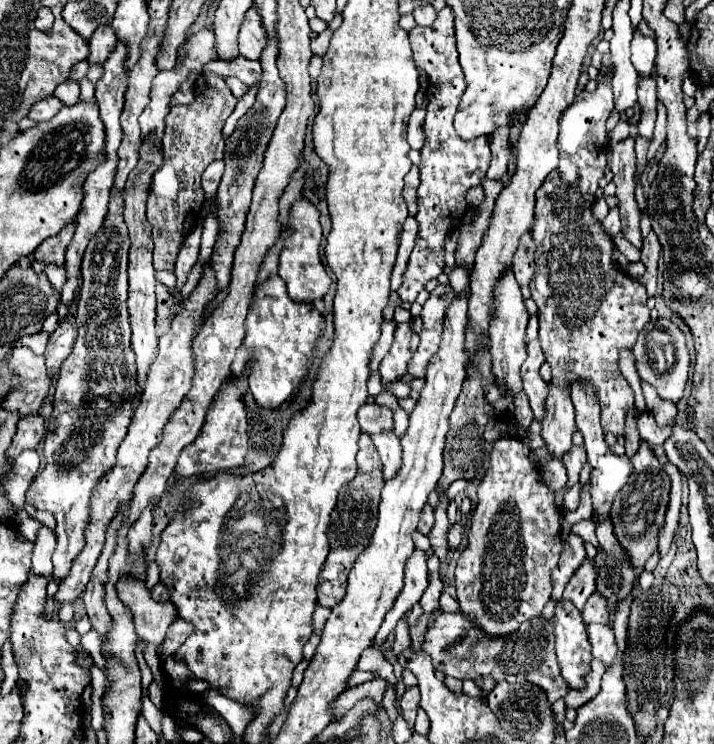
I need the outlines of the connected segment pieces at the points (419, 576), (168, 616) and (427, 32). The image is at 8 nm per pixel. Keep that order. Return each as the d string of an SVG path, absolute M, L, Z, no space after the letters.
M416 548L414 554L408 558L408 562L406 562L404 588L402 588L400 596L396 598L392 610L386 614L382 626L380 626L378 634L376 634L376 648L380 648L382 640L386 640L386 638L394 632L394 628L396 628L398 620L404 616L404 612L406 612L410 606L414 606L414 602L418 602L418 600L422 598L422 594L424 594L424 590L426 590L426 586L428 586L428 578L426 578L426 576L428 576L426 558L428 558L428 556L426 556L422 550L418 550L418 548Z
M124 576L124 578L120 578L120 580L116 582L116 586L118 586L118 588L116 588L118 598L122 600L122 604L124 604L124 606L132 612L132 616L134 616L134 626L136 626L138 638L148 642L148 648L146 648L146 652L144 652L144 658L146 658L146 662L148 662L148 666L150 666L153 680L160 684L163 690L167 692L168 690L164 683L163 675L159 669L160 660L156 658L156 646L160 646L160 642L162 642L164 636L166 636L168 626L176 620L174 604L172 604L172 602L166 602L166 604L154 602L154 600L150 598L150 592L148 592L146 584L144 584L140 578L134 578L134 576Z
M444 6L438 12L438 18L432 26L416 26L410 30L410 44L414 52L414 62L422 68L430 78L428 88L428 106L426 106L426 120L424 120L424 146L420 150L420 186L418 186L418 214L416 220L420 224L420 232L416 238L416 246L408 260L408 270L404 274L404 282L398 290L402 302L414 302L418 292L430 278L438 278L444 272L444 240L454 228L454 222L462 222L468 202L466 194L470 188L478 186L486 176L490 164L490 148L488 138L476 140L462 140L454 126L454 114L464 94L466 82L458 62L456 42L454 42L454 16L452 8Z

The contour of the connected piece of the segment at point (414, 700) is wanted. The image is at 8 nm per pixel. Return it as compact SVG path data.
M416 686L406 688L406 692L404 692L402 700L400 700L400 706L402 706L402 710L404 710L404 718L406 718L406 722L410 724L410 728L414 726L418 702L420 702L420 692L418 692L418 688L416 688Z

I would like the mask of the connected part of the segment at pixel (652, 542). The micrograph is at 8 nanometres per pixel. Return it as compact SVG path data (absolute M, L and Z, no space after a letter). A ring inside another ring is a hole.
M642 448L632 456L634 472L630 476L630 482L614 498L612 514L610 514L612 526L614 526L614 536L620 542L620 546L626 550L626 558L636 574L636 580L644 572L646 560L656 552L658 532L664 524L664 514L666 514L668 502L670 502L670 478L658 464L658 458L650 452L652 450Z

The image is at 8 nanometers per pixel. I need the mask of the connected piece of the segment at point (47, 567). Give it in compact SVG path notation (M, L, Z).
M42 528L38 534L38 540L34 544L34 556L32 556L32 568L30 572L34 576L50 576L52 574L52 552L56 546L56 538L50 532L50 528Z

